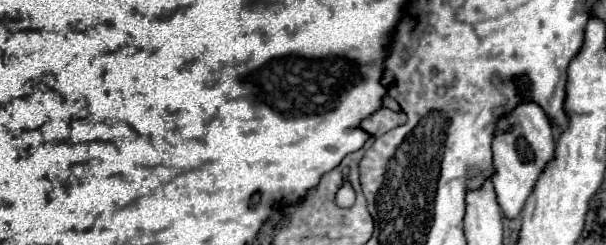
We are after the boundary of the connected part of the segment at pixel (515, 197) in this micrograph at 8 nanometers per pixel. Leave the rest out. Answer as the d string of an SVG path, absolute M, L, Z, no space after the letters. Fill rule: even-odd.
M534 103L518 105L514 113L510 113L498 123L498 133L492 145L494 169L496 169L492 183L494 183L496 199L504 217L516 219L522 213L524 203L530 197L540 173L554 159L554 149L556 149L556 143L552 137L550 121L544 115L544 111Z

